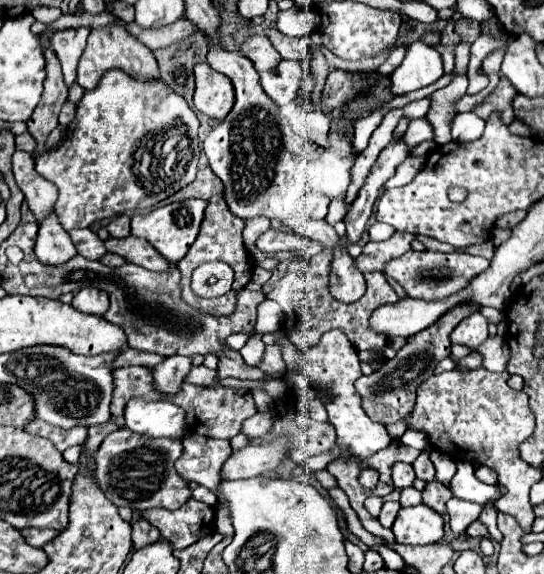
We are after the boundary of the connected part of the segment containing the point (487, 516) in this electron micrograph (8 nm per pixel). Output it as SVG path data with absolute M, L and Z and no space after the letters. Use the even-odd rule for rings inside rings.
M493 505L484 506L478 520L489 530L490 536L498 543L502 540L502 534L497 527L497 508Z

